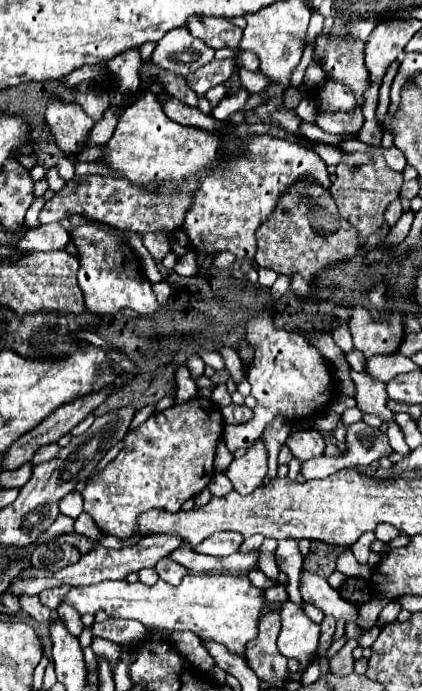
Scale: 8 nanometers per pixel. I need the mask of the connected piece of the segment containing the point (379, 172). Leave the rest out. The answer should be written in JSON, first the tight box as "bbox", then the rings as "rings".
{"bbox":[330,148,402,238],"rings":[[[378,148],[362,150],[362,152],[348,152],[336,166],[336,180],[330,186],[330,194],[336,200],[340,216],[346,218],[362,238],[380,230],[384,222],[386,206],[398,198],[402,186],[402,174],[388,168],[382,152]]]}

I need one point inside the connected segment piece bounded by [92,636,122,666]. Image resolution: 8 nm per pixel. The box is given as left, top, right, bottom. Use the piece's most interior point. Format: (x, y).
(110, 651)

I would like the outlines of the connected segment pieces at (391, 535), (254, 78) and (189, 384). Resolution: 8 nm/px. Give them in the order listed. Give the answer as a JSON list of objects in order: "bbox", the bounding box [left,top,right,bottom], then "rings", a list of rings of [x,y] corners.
[{"bbox":[374,524,400,550],"rings":[[[380,524],[380,526],[378,526],[378,530],[376,530],[374,534],[376,534],[376,538],[384,544],[384,550],[388,550],[390,540],[394,540],[400,532],[398,532],[398,530],[396,530],[396,532],[392,532],[392,526],[388,526],[388,524]]]},{"bbox":[236,67,269,93],"rings":[[[238,67],[236,70],[241,84],[251,93],[260,92],[269,84],[269,78],[259,70],[250,72],[241,67]]]},{"bbox":[175,364,198,403],"rings":[[[179,364],[176,374],[176,400],[175,403],[183,403],[197,396],[198,388],[194,380],[190,377],[190,372],[186,365]]]}]

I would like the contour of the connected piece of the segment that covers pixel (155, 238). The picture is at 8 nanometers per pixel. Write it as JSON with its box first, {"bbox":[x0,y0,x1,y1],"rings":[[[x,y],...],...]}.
{"bbox":[142,233,171,264],"rings":[[[145,233],[142,235],[142,241],[157,264],[171,251],[170,240],[164,233]]]}

